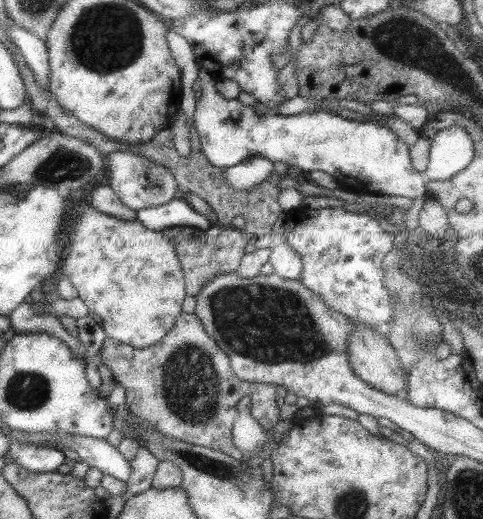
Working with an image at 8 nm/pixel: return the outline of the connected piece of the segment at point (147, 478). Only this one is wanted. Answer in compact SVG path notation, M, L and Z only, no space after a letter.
M145 447L138 449L129 462L129 478L124 482L127 494L134 495L147 490L151 486L151 478L157 463L157 458Z

